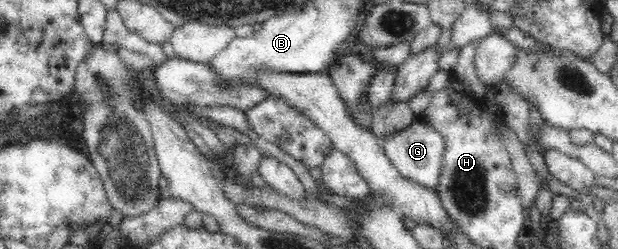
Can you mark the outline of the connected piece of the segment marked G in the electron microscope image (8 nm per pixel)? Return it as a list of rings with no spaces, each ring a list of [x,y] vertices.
[[[417,119],[402,133],[390,137],[382,144],[391,164],[400,171],[402,176],[437,193],[440,186],[440,172],[447,152],[445,137],[422,119]]]

